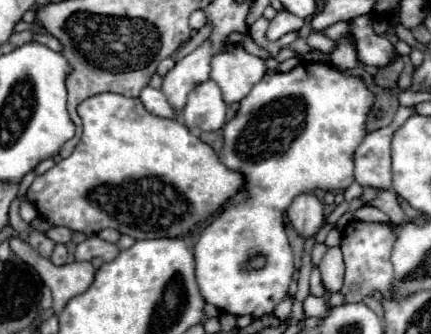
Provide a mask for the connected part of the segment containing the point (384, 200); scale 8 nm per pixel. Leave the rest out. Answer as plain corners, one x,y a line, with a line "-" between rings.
385,189
383,193
379,193
379,197
373,201
373,205
375,205
377,209
381,209
383,213
387,213
387,217
389,217
393,223
405,223
405,221
409,221
409,219
405,217
405,213
403,213
403,209
401,209
401,205
399,205
399,199
397,199
397,195
393,193
393,189

